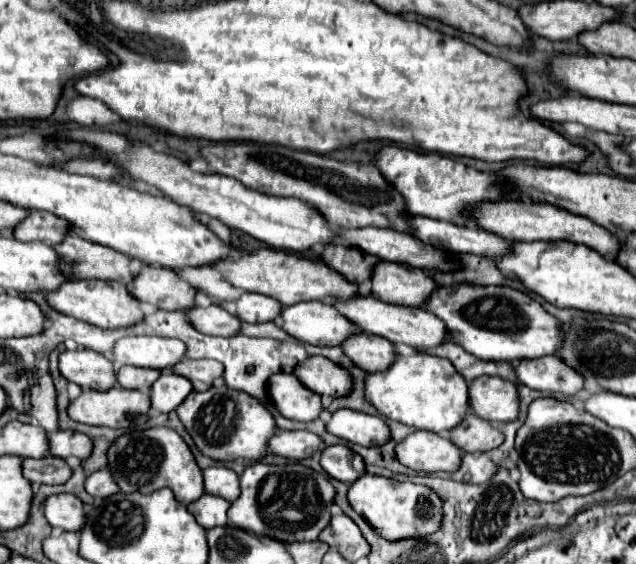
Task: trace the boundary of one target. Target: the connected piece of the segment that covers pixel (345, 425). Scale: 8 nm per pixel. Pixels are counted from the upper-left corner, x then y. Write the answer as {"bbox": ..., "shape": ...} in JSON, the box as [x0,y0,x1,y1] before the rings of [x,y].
{"bbox":[327,408,391,446],"shape":[[[345,408],[331,414],[327,430],[347,442],[361,446],[383,446],[391,440],[389,426],[379,416],[369,416]]]}

